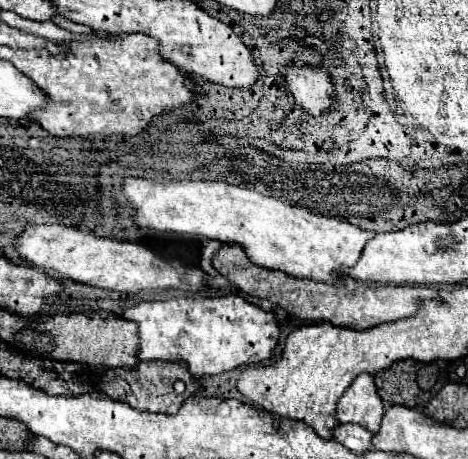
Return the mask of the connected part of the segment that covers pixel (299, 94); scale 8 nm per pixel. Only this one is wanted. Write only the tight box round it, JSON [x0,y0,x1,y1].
[284,69,334,115]

